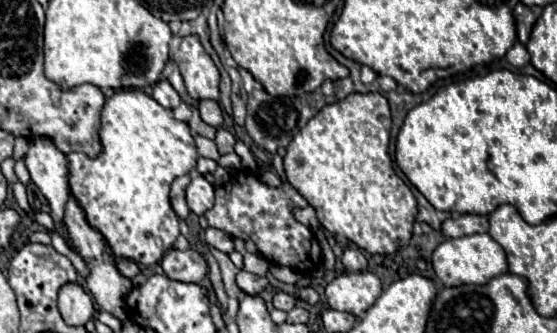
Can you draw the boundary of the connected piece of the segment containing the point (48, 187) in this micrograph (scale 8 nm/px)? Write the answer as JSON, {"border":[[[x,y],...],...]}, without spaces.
{"border":[[[34,138],[30,142],[30,150],[24,158],[24,164],[32,176],[34,186],[50,204],[50,216],[56,220],[56,230],[66,236],[66,228],[62,224],[64,206],[70,198],[66,156],[54,146],[50,138]]]}

